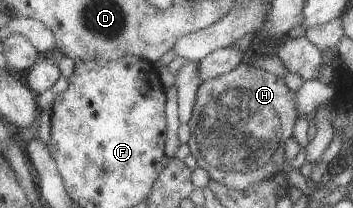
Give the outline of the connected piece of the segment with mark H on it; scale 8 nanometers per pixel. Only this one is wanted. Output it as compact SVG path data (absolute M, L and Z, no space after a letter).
M248 60L242 61L234 70L223 74L222 76L205 80L198 89L197 99L195 102L195 112L192 120L189 122L191 130L188 144L191 146L192 155L196 158L198 166L205 168L214 181L222 183L226 188L245 191L251 186L257 185L262 181L272 179L277 172L282 172L286 164L286 140L292 138L296 120L298 120L298 96L288 85L285 77L279 77L272 73L261 70L257 66L250 64Z

